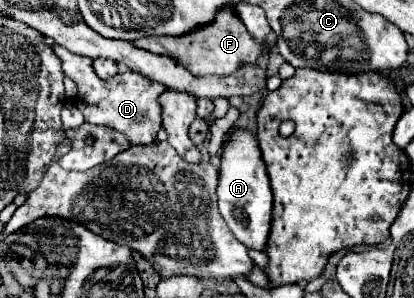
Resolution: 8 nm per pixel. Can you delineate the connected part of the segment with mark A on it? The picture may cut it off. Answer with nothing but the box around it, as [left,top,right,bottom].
[216,128,272,250]

